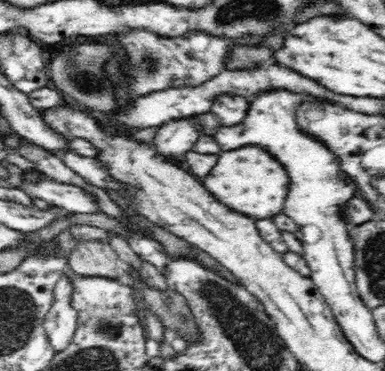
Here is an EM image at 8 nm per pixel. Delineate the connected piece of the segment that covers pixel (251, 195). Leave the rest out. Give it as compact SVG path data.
M255 144L223 152L215 168L203 178L202 184L225 206L255 220L261 220L271 219L283 210L283 202L289 190L289 176L271 154L267 154L264 148Z

